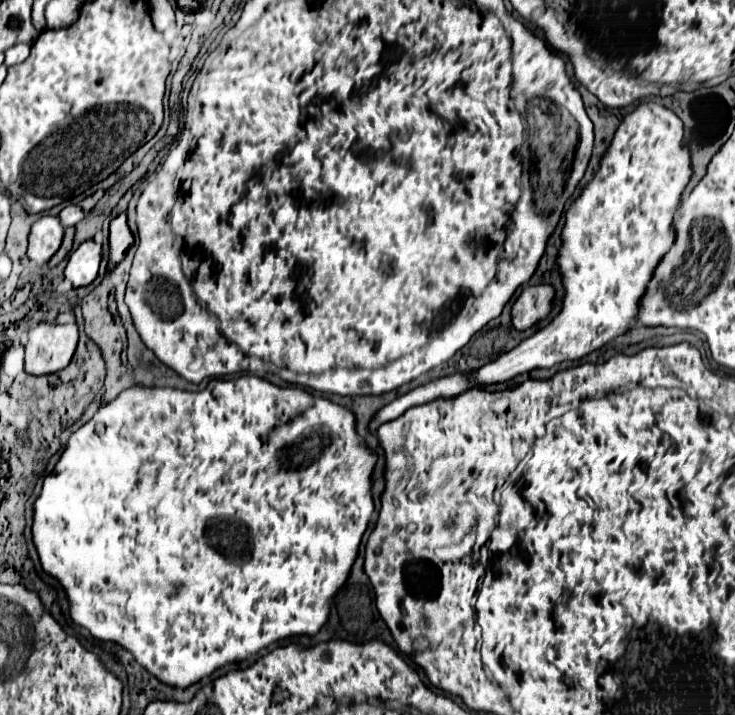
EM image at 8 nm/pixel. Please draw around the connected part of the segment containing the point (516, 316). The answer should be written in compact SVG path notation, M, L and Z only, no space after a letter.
M552 284L528 286L522 290L512 306L512 324L516 330L528 330L546 320L556 300L556 288Z

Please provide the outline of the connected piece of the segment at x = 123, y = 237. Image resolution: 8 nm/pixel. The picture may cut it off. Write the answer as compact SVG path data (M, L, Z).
M120 214L110 224L110 254L108 254L108 270L114 270L126 256L128 248L134 244L132 232L126 224L126 214Z

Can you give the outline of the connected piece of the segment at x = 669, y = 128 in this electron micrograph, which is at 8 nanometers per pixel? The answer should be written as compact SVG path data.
M640 104L622 120L598 174L566 214L566 226L562 230L564 244L558 256L566 292L562 312L546 328L494 362L468 374L458 372L430 380L398 396L374 414L368 430L378 430L412 406L438 398L448 400L472 388L506 382L534 368L552 368L564 360L580 360L624 334L638 312L638 300L644 294L648 278L652 278L656 264L672 246L672 216L690 176L692 168L678 116L660 104Z

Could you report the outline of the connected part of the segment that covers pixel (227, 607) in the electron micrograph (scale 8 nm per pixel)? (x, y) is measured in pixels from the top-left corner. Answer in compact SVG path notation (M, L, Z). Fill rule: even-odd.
M241 374L237 378L228 378L228 380L210 380L208 386L200 392L186 392L186 390L176 390L176 388L128 388L128 392L122 392L116 400L100 406L100 410L94 414L94 418L90 422L86 422L78 432L74 432L66 444L66 450L62 452L56 468L52 474L48 474L44 478L44 486L42 492L38 496L38 500L34 502L34 526L32 526L32 536L34 536L34 544L38 548L40 554L40 562L44 572L48 572L50 576L58 578L60 584L64 586L68 600L70 600L70 616L76 624L84 626L90 630L90 634L98 640L110 640L110 642L118 642L120 646L124 646L126 650L130 650L136 658L136 662L140 666L144 666L146 670L150 670L160 682L176 686L176 688L186 688L198 680L202 680L204 676L212 674L214 670L222 668L228 662L240 662L252 654L256 654L258 650L266 648L272 642L284 640L288 636L294 634L316 634L322 624L328 618L328 600L336 594L336 590L346 582L348 572L356 560L358 554L358 546L362 540L362 534L368 526L368 520L374 512L374 502L372 502L372 484L370 484L370 474L374 470L376 464L376 454L372 454L364 444L358 442L356 438L356 430L354 430L354 414L350 410L346 410L344 406L338 406L326 398L314 398L312 394L308 394L302 388L278 388L258 376L250 374Z

